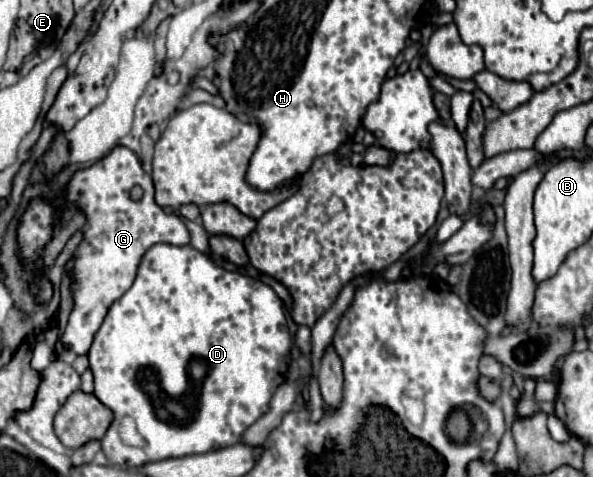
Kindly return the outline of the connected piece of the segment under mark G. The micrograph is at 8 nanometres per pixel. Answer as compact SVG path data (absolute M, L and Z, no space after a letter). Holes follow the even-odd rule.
M115 147L107 157L93 163L89 169L77 171L69 185L69 199L77 207L83 207L91 225L77 249L77 283L73 285L75 307L63 333L65 347L77 355L83 355L89 351L109 305L119 299L135 281L139 263L147 249L157 243L187 245L189 231L177 215L165 213L155 203L153 181L143 171L137 155L127 147ZM131 185L139 185L143 189L141 201L129 199Z

